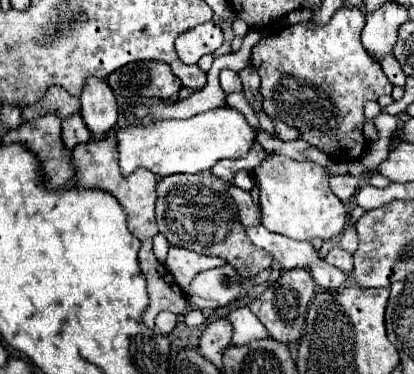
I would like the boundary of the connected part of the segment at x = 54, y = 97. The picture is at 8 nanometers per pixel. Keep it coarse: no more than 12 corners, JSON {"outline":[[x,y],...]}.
{"outline":[[51,86],[37,106],[23,106],[23,120],[43,114],[69,118],[79,98]]}

